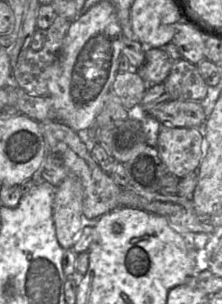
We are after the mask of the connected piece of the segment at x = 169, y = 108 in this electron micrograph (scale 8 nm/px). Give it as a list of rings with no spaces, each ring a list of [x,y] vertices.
[[[168,100],[145,113],[162,125],[173,127],[202,127],[206,120],[206,110],[199,102],[191,100]]]

